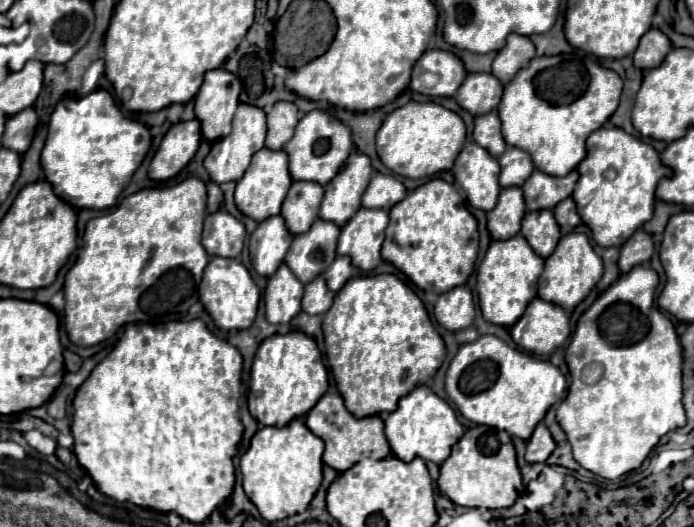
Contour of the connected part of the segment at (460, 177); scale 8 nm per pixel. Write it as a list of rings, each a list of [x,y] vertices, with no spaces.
[[[475,142],[467,144],[461,150],[453,166],[455,182],[465,192],[467,202],[473,208],[485,212],[497,204],[497,196],[501,192],[497,174],[499,174],[497,158],[493,158],[485,148],[477,146]]]

